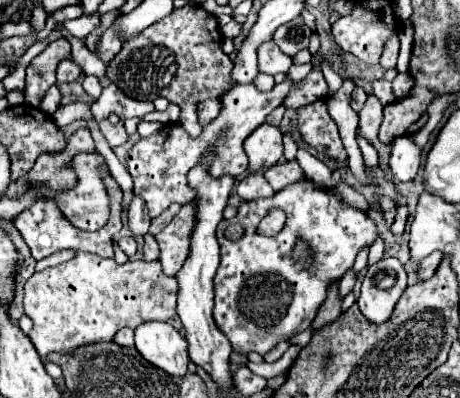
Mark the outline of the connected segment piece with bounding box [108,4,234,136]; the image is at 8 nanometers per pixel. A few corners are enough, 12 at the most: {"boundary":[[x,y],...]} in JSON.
{"boundary":[[174,8],[108,64],[130,98],[198,102],[234,86],[216,16]]}

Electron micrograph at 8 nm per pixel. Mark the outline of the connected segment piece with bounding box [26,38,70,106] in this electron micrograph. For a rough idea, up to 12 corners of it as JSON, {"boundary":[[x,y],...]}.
{"boundary":[[68,40],[50,42],[26,68],[26,100],[38,106],[70,56]]}

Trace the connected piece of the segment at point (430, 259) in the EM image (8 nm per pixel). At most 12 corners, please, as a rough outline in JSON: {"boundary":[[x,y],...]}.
{"boundary":[[434,251],[426,256],[416,274],[420,280],[430,278],[436,272],[443,253]]}

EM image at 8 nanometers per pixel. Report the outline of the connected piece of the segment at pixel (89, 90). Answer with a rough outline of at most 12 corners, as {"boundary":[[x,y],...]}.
{"boundary":[[96,76],[84,78],[84,90],[94,100],[102,94],[100,80]]}

